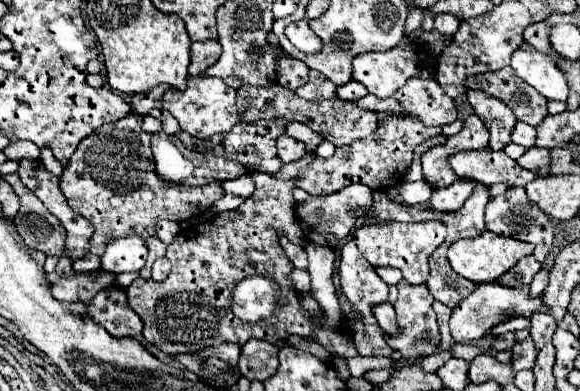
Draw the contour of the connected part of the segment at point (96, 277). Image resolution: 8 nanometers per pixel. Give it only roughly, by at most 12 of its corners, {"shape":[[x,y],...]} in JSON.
{"shape":[[108,271],[74,273],[52,283],[58,301],[90,303],[114,287]]}

